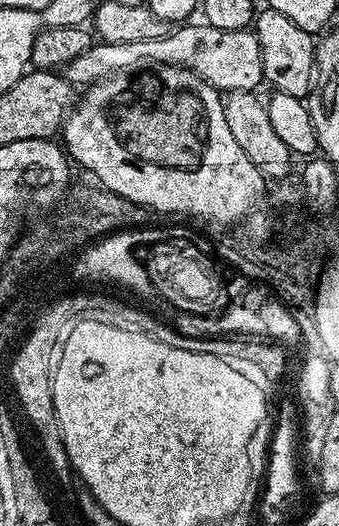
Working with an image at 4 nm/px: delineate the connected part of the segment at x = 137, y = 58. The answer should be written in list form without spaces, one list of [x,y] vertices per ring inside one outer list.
[[[187,22],[170,34],[146,40],[145,42],[125,42],[124,44],[92,43],[85,54],[73,58],[73,62],[64,65],[63,77],[73,86],[90,86],[115,78],[118,72],[139,74],[156,66],[174,66],[188,68],[202,76],[206,84],[219,89],[220,93],[255,92],[258,84],[264,83],[263,63],[261,62],[261,46],[257,42],[254,31],[217,30],[206,22]]]

